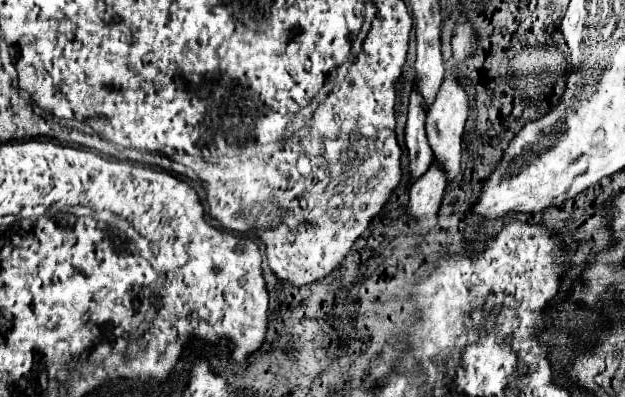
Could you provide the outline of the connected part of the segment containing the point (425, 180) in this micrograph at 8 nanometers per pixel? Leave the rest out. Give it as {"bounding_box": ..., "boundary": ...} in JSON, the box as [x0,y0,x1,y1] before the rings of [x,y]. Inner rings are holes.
{"bounding_box":[408,162,448,234],"boundary":[[[432,162],[426,174],[422,174],[412,186],[410,186],[410,202],[408,212],[410,216],[418,218],[420,222],[420,234],[430,230],[436,224],[436,212],[442,202],[444,190],[448,184],[446,168],[442,168],[438,162]]]}

